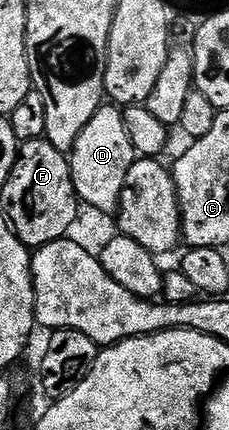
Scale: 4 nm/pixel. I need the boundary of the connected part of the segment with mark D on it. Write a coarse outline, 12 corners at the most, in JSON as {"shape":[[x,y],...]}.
{"shape":[[103,103],[68,159],[79,201],[117,213],[136,159],[122,108]]}

